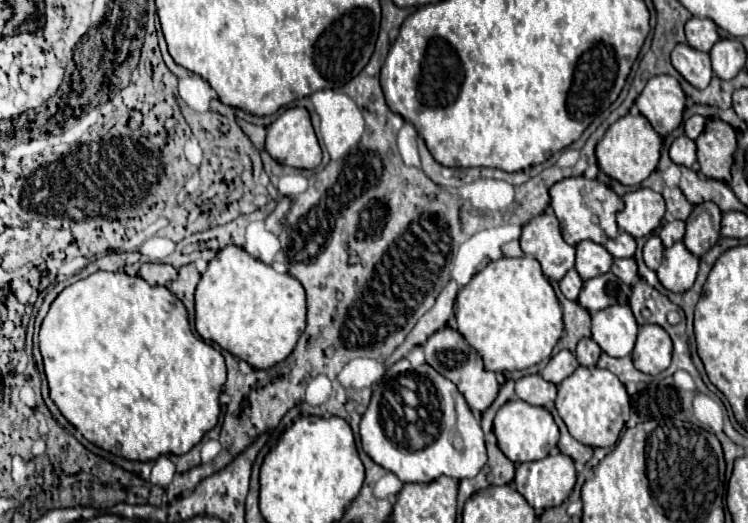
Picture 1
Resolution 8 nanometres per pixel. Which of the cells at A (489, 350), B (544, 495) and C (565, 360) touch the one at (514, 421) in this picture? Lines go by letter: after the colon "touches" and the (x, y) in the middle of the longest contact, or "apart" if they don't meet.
A: apart
B: touches (536, 460)
C: apart

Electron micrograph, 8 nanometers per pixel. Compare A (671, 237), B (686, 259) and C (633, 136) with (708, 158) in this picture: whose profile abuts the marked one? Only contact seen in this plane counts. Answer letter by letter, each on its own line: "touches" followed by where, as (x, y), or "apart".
A: apart
B: apart
C: apart

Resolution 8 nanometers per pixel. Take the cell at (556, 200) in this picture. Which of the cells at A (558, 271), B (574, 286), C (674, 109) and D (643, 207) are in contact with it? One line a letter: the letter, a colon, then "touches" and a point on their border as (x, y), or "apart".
A: touches (560, 228)
B: apart
C: apart
D: touches (619, 212)

